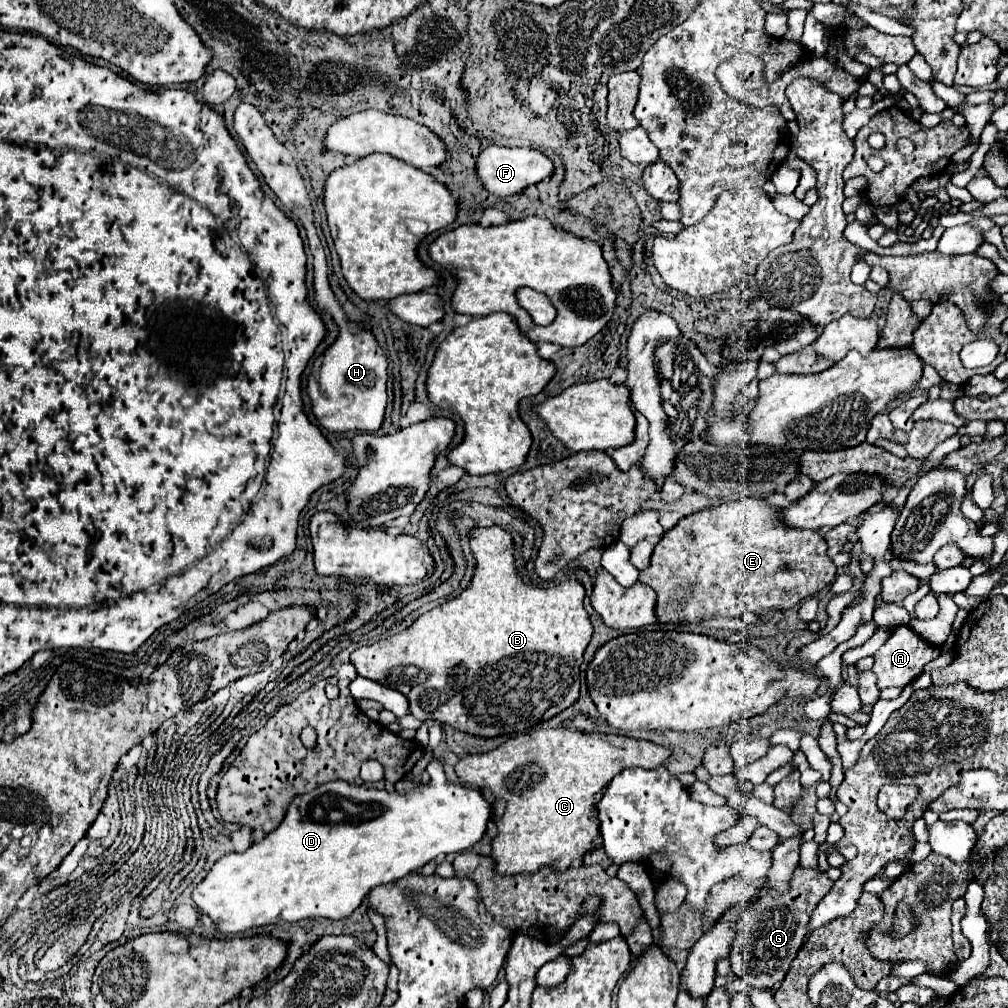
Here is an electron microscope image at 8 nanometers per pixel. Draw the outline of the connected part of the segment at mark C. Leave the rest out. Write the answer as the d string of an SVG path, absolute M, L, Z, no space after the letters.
M556 728L556 730L536 730L530 734L520 734L506 740L498 748L484 754L464 756L456 766L456 776L472 788L490 788L496 798L506 802L504 814L496 820L498 834L492 838L494 872L496 874L520 874L536 872L540 866L550 864L556 870L568 868L574 860L592 848L592 838L596 836L596 824L590 820L590 808L596 804L594 794L602 790L618 772L626 766L656 768L664 764L670 750L648 740L638 740L618 734L588 734L576 728Z

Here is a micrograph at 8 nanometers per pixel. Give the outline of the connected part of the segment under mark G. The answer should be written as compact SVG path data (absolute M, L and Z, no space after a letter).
M796 868L790 892L786 896L774 896L774 892L768 892L758 900L758 904L752 904L752 908L744 908L744 924L742 920L738 922L738 936L730 954L734 974L748 982L752 988L772 990L776 982L784 980L786 970L790 968L796 952L806 938L806 924L810 912L818 906L822 896L830 892L832 884L834 882L820 870Z

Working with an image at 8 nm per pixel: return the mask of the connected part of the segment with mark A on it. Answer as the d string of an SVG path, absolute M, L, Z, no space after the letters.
M908 626L892 628L888 640L880 646L878 652L874 652L872 672L878 678L878 688L884 690L884 688L890 688L890 686L898 686L898 688L908 686L916 676L922 674L924 664L938 658L938 654L940 654L938 648L934 644L930 644L930 642L924 642L912 628L908 628Z

